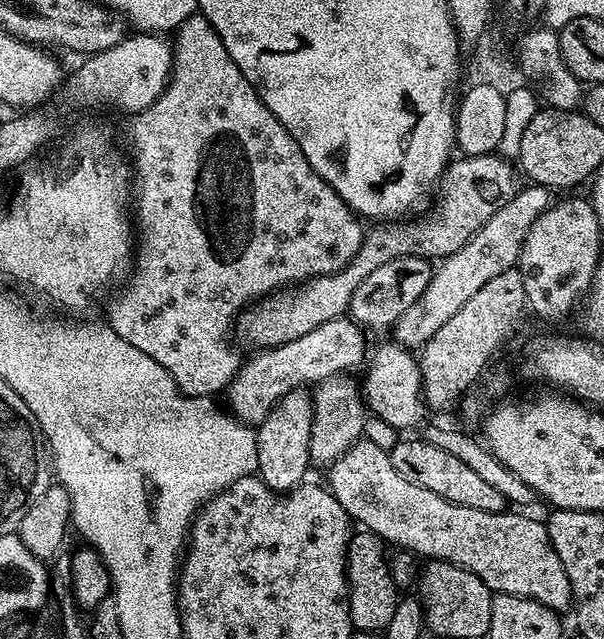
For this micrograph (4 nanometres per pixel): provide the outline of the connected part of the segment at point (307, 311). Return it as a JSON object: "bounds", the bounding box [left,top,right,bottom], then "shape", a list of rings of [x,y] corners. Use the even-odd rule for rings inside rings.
{"bounds":[233,152,520,351],"shape":[[[498,152],[472,157],[456,156],[437,182],[431,213],[424,217],[412,216],[410,219],[376,224],[375,230],[372,233],[370,230],[364,236],[357,255],[353,255],[353,259],[341,271],[312,277],[291,288],[284,287],[266,299],[248,305],[233,326],[234,336],[252,345],[255,351],[272,349],[274,345],[301,339],[301,335],[313,331],[313,327],[321,327],[321,323],[329,319],[344,316],[351,308],[353,291],[357,291],[357,287],[361,287],[363,280],[377,271],[381,263],[389,263],[398,257],[442,259],[461,251],[461,247],[465,247],[465,243],[469,243],[469,239],[473,239],[473,235],[477,235],[477,231],[481,231],[481,227],[489,223],[491,216],[505,207],[505,203],[509,203],[509,199],[513,199],[520,188],[516,166]]]}

